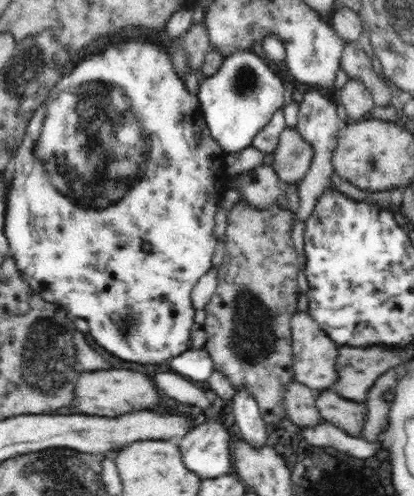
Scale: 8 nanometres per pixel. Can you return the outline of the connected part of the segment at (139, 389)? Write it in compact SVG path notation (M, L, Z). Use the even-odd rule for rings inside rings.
M100 370L84 372L76 380L76 407L82 415L118 416L118 412L138 412L138 408L152 408L160 404L156 384L146 374L132 370Z

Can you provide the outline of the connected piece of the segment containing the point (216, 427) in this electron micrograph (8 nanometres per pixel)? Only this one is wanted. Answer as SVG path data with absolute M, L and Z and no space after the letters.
M217 418L206 420L198 432L187 433L177 442L184 466L200 479L228 474L231 472L229 436L230 432Z

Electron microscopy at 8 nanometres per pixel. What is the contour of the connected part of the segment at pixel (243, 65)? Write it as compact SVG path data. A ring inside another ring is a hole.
M236 52L227 57L213 76L199 82L197 97L209 135L222 147L224 154L239 153L251 146L253 138L283 109L284 76L278 75L260 56L252 52Z

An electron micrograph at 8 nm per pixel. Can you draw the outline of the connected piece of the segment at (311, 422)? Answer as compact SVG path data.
M294 380L286 385L283 392L287 417L301 429L317 427L326 423L315 406L316 393L305 384Z

